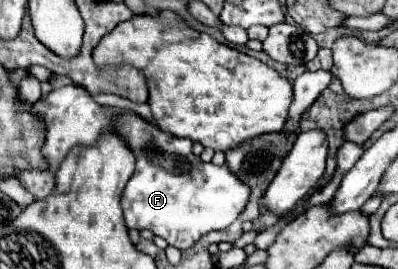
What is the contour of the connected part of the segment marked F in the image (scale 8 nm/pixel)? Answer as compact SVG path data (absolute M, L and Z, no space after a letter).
M69 85L53 89L33 103L33 113L45 125L43 157L47 161L47 169L23 171L17 173L17 179L35 199L51 195L59 165L73 147L95 145L99 135L109 131L121 137L135 155L135 173L127 181L121 197L121 207L129 229L151 229L169 245L189 249L205 233L229 227L249 201L249 187L243 185L229 169L203 163L191 151L191 141L171 137L171 133L163 133L155 123L131 111L99 105L83 87Z

